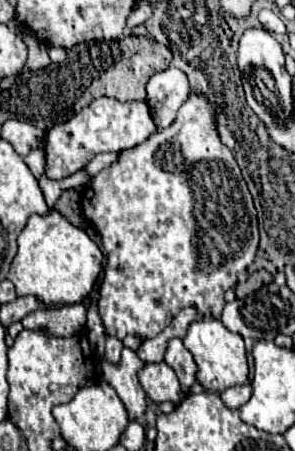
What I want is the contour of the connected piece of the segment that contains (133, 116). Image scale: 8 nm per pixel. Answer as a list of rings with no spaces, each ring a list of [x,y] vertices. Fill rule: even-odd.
[[[97,98],[87,108],[77,112],[71,120],[55,124],[45,136],[47,178],[63,180],[85,168],[99,152],[121,152],[139,146],[157,130],[149,106],[143,100],[119,102],[115,98]]]

